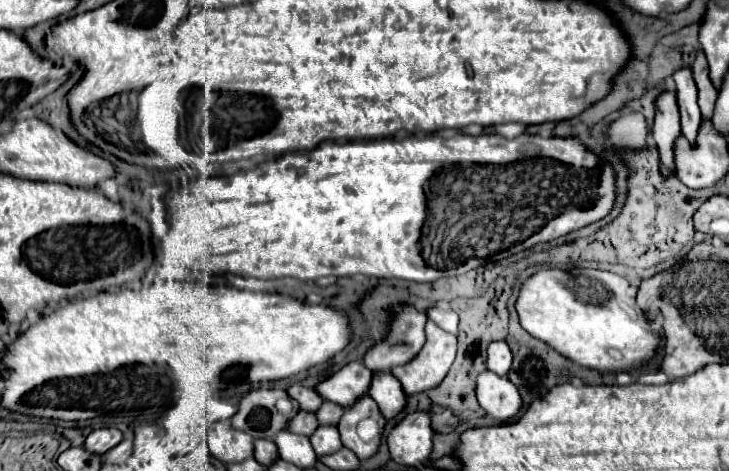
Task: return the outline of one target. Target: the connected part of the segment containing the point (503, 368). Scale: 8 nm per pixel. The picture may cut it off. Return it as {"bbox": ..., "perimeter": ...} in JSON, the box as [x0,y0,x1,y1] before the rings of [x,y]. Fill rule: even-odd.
{"bbox":[486,341,512,377],"perimeter":[[[494,341],[494,343],[490,343],[486,367],[488,367],[490,371],[494,371],[496,375],[506,377],[510,365],[512,365],[512,353],[510,353],[506,341]]]}

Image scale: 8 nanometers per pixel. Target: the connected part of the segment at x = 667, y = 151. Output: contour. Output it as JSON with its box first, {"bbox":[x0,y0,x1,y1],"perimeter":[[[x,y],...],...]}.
{"bbox":[652,91,682,175],"perimeter":[[[662,91],[656,99],[654,109],[656,109],[656,117],[652,125],[652,137],[660,153],[660,169],[664,171],[664,175],[672,175],[674,173],[674,139],[682,133],[676,93]]]}

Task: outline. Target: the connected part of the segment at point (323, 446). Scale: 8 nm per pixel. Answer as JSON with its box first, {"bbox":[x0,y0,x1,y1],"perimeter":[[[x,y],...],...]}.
{"bbox":[310,425,342,455],"perimeter":[[[320,425],[314,435],[310,437],[312,441],[312,447],[316,451],[316,455],[326,455],[326,453],[334,453],[342,447],[340,443],[340,435],[338,435],[338,427],[324,427]]]}

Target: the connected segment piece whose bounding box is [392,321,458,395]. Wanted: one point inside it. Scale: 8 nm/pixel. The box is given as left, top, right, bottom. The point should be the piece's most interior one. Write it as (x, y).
(429, 367)

